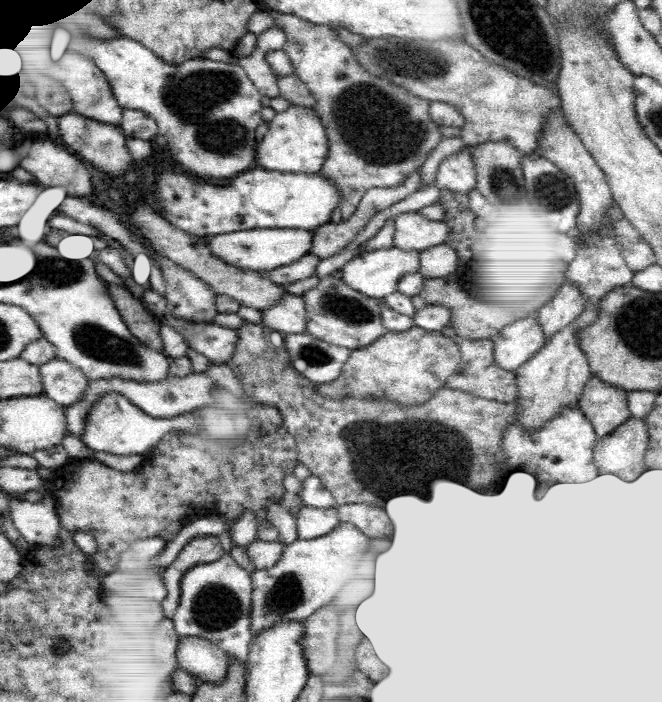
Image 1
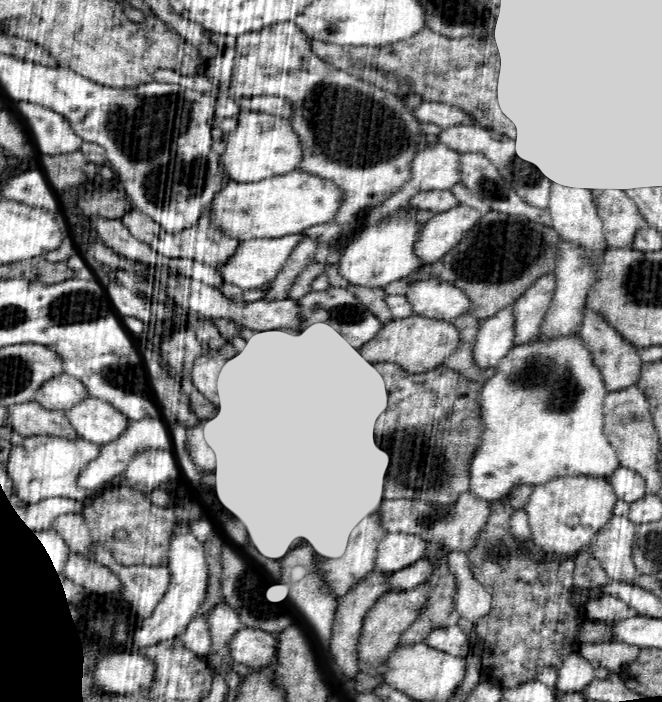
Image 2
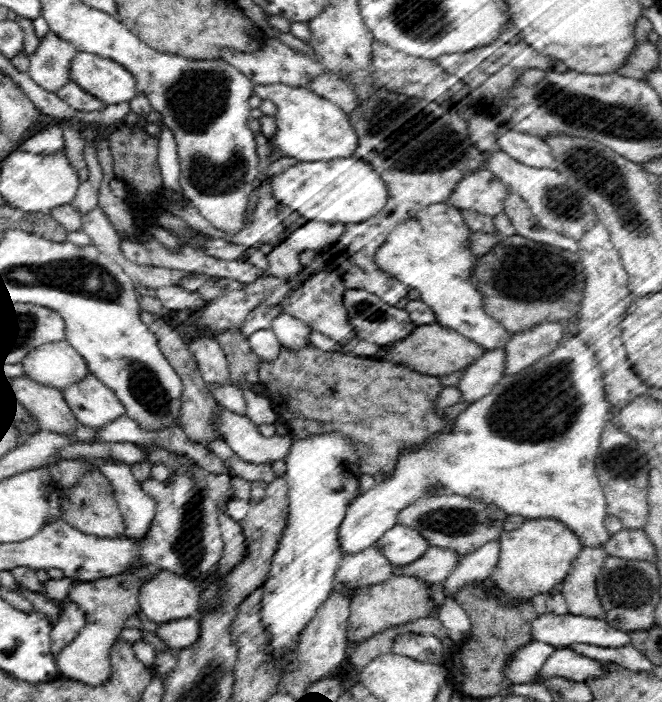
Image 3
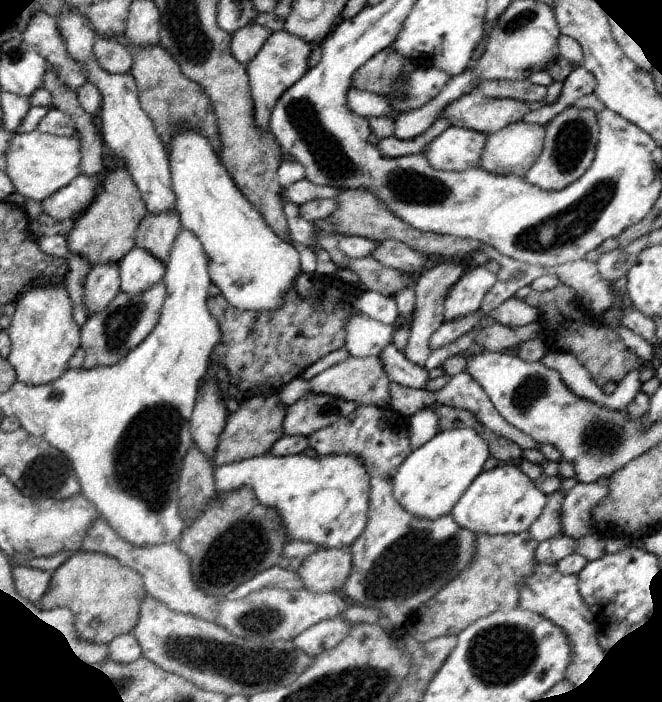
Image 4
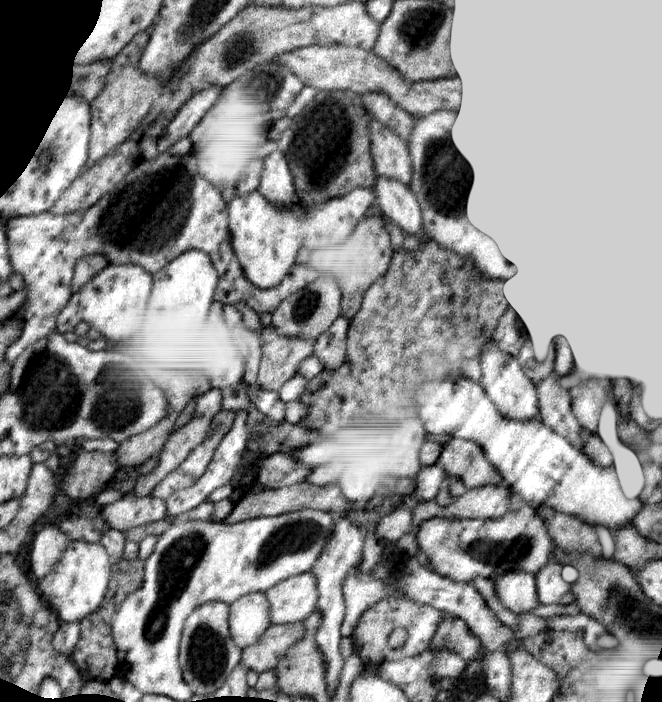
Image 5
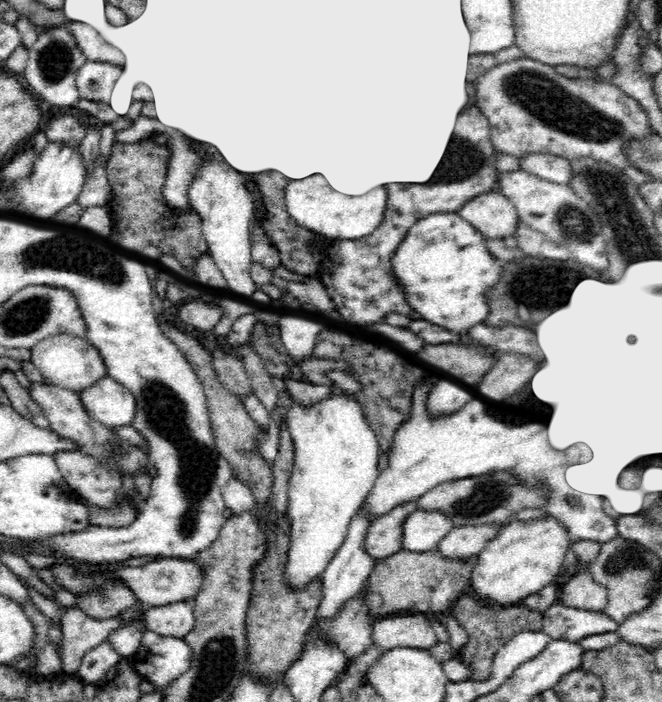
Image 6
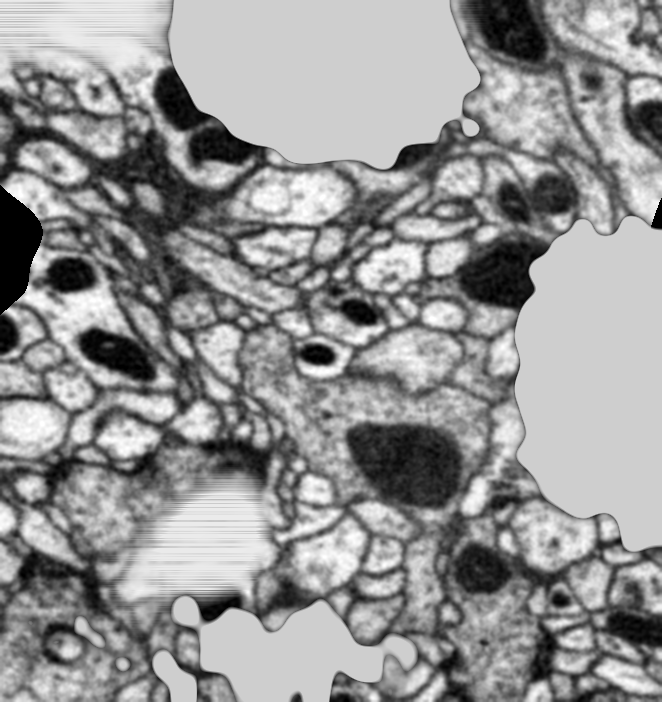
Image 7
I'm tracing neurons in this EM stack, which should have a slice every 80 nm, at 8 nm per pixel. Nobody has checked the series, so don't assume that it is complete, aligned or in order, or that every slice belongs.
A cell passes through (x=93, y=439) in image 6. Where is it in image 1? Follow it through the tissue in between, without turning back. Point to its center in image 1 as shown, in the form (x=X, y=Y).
(x=12, y=379)

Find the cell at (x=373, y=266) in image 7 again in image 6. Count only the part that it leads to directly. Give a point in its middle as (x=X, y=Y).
(x=446, y=273)

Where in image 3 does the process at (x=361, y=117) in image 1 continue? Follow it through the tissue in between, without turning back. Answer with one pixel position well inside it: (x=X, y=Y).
(x=421, y=151)

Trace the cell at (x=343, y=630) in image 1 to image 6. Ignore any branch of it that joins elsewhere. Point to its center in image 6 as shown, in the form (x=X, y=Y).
(x=410, y=582)

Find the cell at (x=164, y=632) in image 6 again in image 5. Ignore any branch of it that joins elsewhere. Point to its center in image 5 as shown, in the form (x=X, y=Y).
(x=554, y=581)

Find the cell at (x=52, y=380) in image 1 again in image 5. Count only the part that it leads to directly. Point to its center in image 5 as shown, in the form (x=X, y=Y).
(x=291, y=600)

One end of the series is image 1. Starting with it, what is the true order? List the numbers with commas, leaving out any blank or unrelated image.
1, 7, 2, 5, 3, 4, 6

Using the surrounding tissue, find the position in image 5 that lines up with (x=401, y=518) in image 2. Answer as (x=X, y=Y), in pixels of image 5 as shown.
(x=510, y=347)

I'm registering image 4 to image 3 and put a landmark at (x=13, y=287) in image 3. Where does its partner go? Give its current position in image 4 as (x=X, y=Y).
(x=603, y=174)

